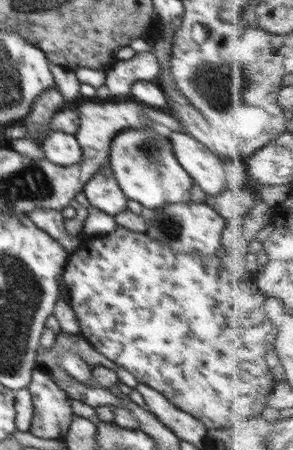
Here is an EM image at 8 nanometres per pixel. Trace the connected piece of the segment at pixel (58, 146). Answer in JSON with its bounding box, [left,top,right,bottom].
[43,132,82,167]

